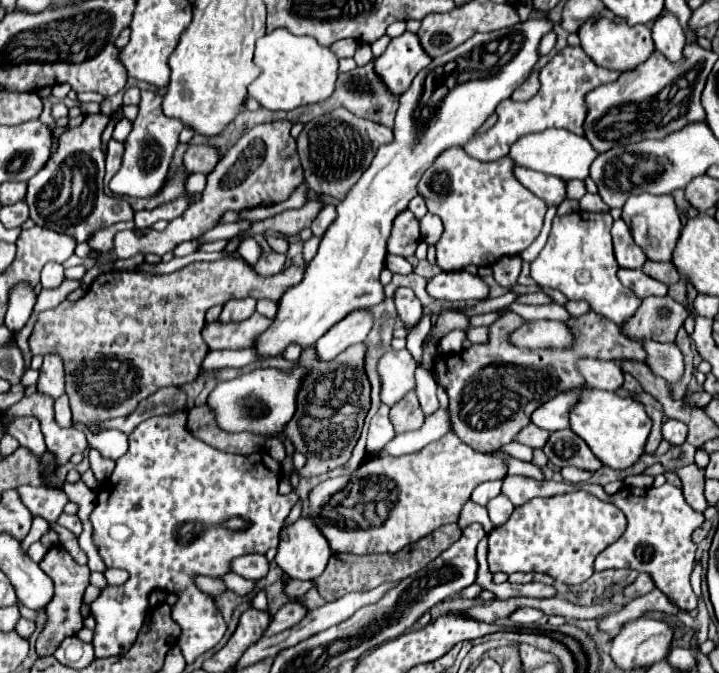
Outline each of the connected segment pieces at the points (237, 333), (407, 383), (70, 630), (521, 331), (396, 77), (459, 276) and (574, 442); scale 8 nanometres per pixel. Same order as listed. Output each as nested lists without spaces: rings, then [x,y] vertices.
[[[258,312],[242,322],[206,322],[202,328],[202,338],[210,350],[242,350],[250,348],[256,338],[270,328],[272,322],[272,318],[266,318]]]
[[[404,348],[398,352],[386,352],[378,360],[378,376],[380,376],[380,400],[388,406],[396,404],[400,396],[414,390],[414,370],[416,370],[414,356]]]
[[[52,546],[46,556],[42,558],[40,562],[40,568],[52,578],[54,582],[54,598],[48,602],[48,608],[46,608],[46,616],[48,616],[48,622],[44,626],[44,630],[40,632],[38,636],[38,642],[36,642],[36,652],[38,656],[50,656],[54,654],[54,650],[60,646],[60,642],[68,636],[74,636],[80,628],[82,628],[82,614],[80,614],[80,606],[82,606],[82,596],[84,596],[84,590],[88,588],[90,584],[90,570],[88,566],[80,566],[72,560],[72,556],[62,548],[62,546]]]
[[[524,320],[514,332],[510,332],[510,342],[518,348],[572,348],[576,338],[572,330],[560,320]]]
[[[406,30],[390,40],[386,52],[376,58],[374,68],[394,94],[402,94],[412,78],[430,62],[432,58],[424,52],[418,34]]]
[[[464,270],[460,272],[440,272],[428,280],[426,290],[432,298],[452,300],[452,302],[468,302],[468,300],[484,300],[488,294],[488,286],[480,276],[472,276]]]
[[[570,428],[552,432],[542,450],[546,452],[550,464],[554,464],[556,468],[564,468],[570,464],[588,472],[596,472],[598,468],[602,468],[600,460],[592,456],[592,450],[586,446],[586,442],[578,438]]]

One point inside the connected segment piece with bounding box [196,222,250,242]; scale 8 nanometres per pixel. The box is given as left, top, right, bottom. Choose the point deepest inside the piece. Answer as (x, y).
(223, 231)

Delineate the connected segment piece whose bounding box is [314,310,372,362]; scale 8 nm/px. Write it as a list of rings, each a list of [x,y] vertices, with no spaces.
[[[354,310],[352,316],[340,320],[340,324],[332,326],[316,344],[316,358],[320,362],[334,360],[340,352],[350,348],[352,344],[364,342],[372,328],[372,314],[368,310]]]

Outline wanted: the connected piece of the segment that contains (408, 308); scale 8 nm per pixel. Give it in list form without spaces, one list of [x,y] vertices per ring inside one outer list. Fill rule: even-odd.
[[[398,288],[394,294],[394,302],[396,302],[396,310],[398,316],[406,322],[406,328],[412,330],[420,318],[422,318],[422,304],[420,300],[414,296],[414,292],[410,288]]]

